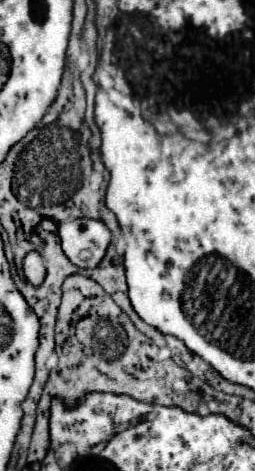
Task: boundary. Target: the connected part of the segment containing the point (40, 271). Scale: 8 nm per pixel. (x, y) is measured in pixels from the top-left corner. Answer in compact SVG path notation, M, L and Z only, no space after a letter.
M30 252L24 258L24 276L32 286L40 286L46 278L46 268L44 268L44 260L40 254Z

